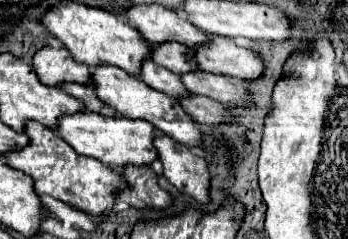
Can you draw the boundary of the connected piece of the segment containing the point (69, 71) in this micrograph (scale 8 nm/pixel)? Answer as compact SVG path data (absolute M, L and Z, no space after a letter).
M45 46L33 56L33 68L39 80L47 86L59 86L63 82L77 82L87 86L93 84L91 68L75 62L65 48L57 50L57 48Z

